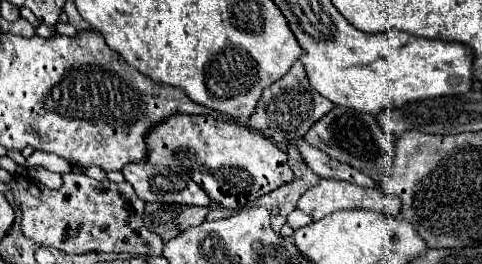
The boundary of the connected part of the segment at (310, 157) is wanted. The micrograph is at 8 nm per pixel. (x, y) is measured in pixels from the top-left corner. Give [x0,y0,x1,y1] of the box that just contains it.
[292,140,376,188]

